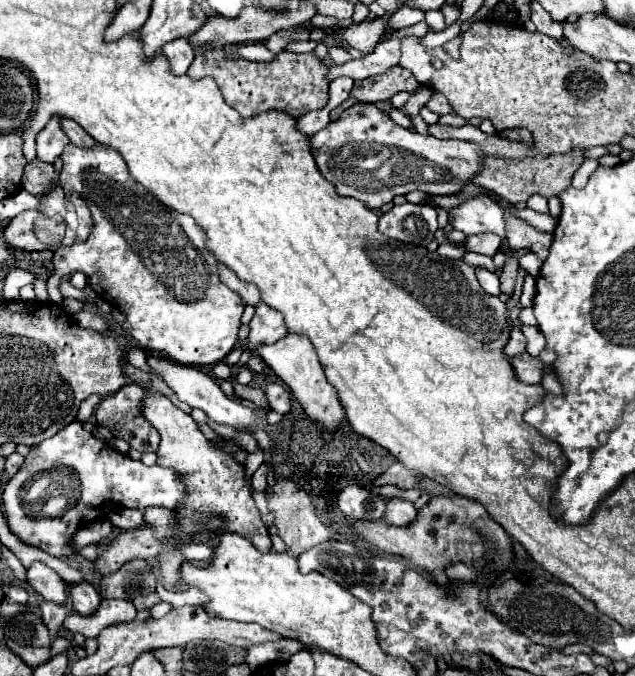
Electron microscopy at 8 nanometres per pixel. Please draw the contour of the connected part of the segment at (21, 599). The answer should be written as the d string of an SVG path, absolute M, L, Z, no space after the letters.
M12 586L12 588L6 590L6 594L8 594L8 598L10 598L12 602L16 602L16 604L28 604L28 592L26 592L24 588Z

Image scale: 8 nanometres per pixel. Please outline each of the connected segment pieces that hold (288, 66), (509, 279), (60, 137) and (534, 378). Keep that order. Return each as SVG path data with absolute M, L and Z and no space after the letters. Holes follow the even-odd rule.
M226 44L220 50L204 50L198 52L194 62L188 68L188 74L196 78L212 76L226 102L238 110L242 116L252 116L270 108L284 110L294 118L300 118L308 112L322 110L328 102L328 68L324 62L316 58L316 54L294 54L294 52L278 52L272 62L252 62L252 60L232 60L226 54L232 54L240 48L240 44Z
M508 252L508 260L506 260L506 264L504 264L504 268L502 268L502 274L500 274L500 290L504 292L504 294L508 294L508 296L512 296L514 294L514 284L516 284L516 278L518 278L518 260L514 258L514 254L512 252ZM506 286L512 286L510 288L510 292L506 290Z
M52 118L52 120L46 124L46 128L40 130L38 136L36 136L38 160L52 164L52 162L62 154L62 150L64 150L64 146L66 146L68 142L70 142L68 136L58 128L58 120Z
M518 354L510 358L510 364L514 366L516 378L526 382L526 384L540 384L542 372L546 364L540 358L532 358L530 354Z

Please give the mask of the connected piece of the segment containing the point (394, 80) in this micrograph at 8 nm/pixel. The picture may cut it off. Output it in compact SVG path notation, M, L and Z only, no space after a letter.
M394 66L390 72L380 74L380 76L372 76L366 80L358 80L352 86L350 98L356 98L358 102L380 102L380 100L388 100L390 96L394 96L396 92L416 92L420 84L414 80L414 76L406 70L402 70L400 66Z

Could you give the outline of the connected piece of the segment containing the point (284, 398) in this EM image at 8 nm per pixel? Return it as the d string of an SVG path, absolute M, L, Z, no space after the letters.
M264 384L262 392L266 394L266 400L272 406L272 410L276 410L278 414L286 414L290 410L290 394L288 394L288 390L284 386Z

